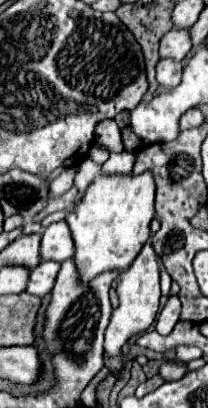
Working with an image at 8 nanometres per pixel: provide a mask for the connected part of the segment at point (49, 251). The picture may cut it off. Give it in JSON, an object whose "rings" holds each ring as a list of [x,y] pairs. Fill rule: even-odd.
{"rings":[[[64,220],[50,224],[44,230],[40,252],[42,252],[42,260],[54,260],[54,262],[64,262],[74,256],[72,234]]]}

